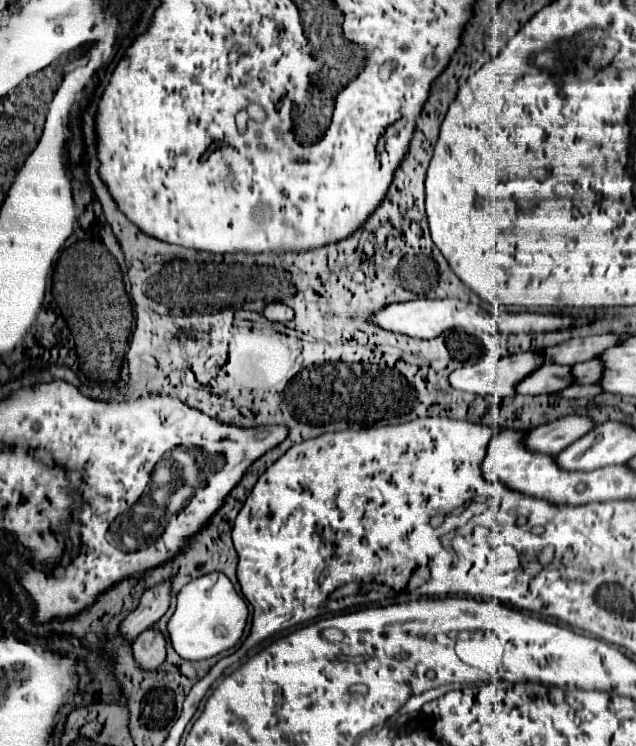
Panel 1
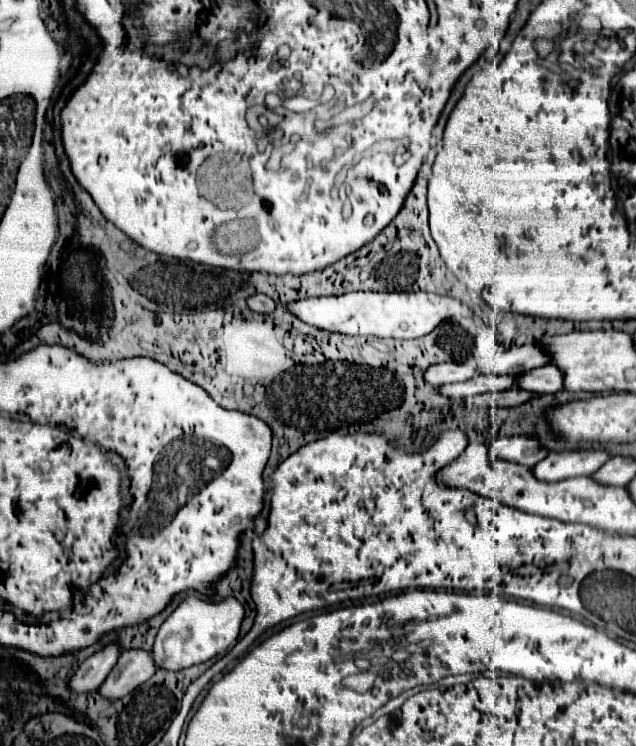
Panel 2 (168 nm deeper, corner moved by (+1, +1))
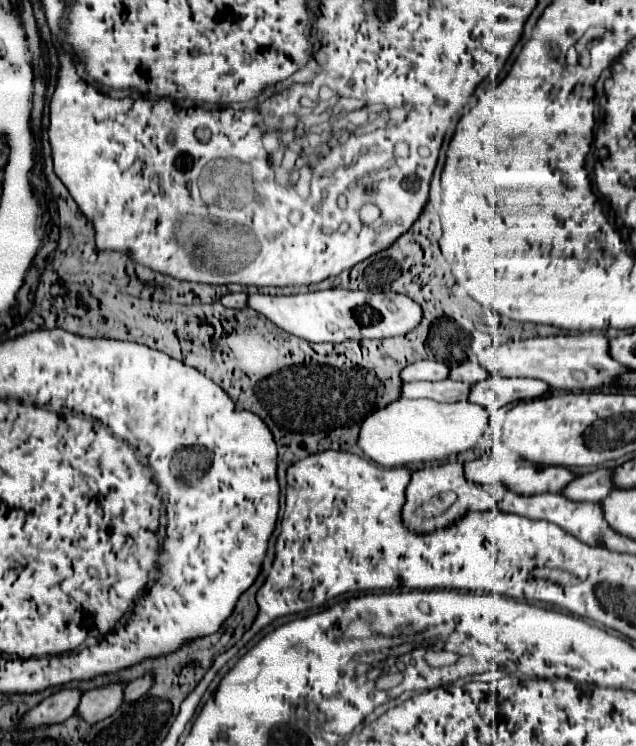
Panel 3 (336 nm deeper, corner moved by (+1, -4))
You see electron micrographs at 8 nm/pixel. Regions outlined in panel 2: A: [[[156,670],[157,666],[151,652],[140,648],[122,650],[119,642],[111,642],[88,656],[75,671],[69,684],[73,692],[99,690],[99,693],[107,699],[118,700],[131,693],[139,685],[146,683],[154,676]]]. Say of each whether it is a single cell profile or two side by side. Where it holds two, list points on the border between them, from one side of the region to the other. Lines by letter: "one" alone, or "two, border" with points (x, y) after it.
A: two, border (123, 650), (114, 666), (99, 685), (99, 689)

